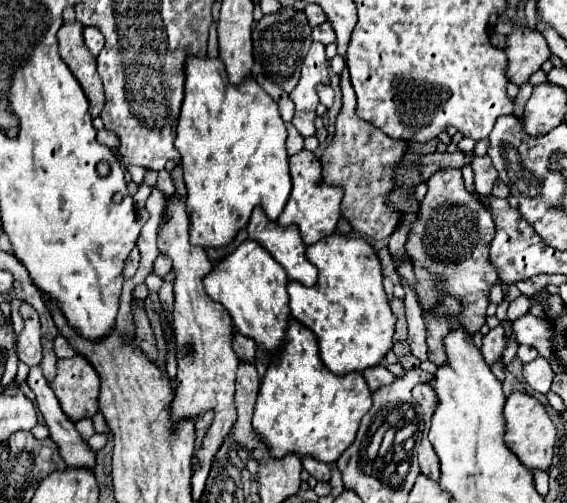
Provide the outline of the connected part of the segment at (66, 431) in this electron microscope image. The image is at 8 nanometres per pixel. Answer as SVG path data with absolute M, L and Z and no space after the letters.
M32 367L28 381L30 389L36 393L36 405L48 425L50 437L58 445L60 457L72 469L94 469L96 467L96 451L80 437L74 423L62 413L58 399L50 385L46 383L40 367Z

